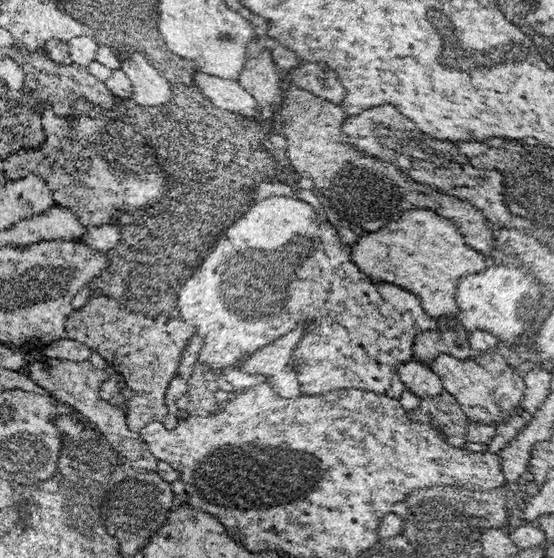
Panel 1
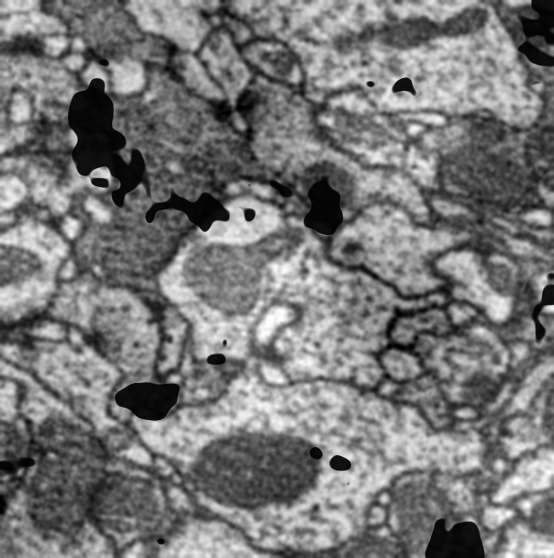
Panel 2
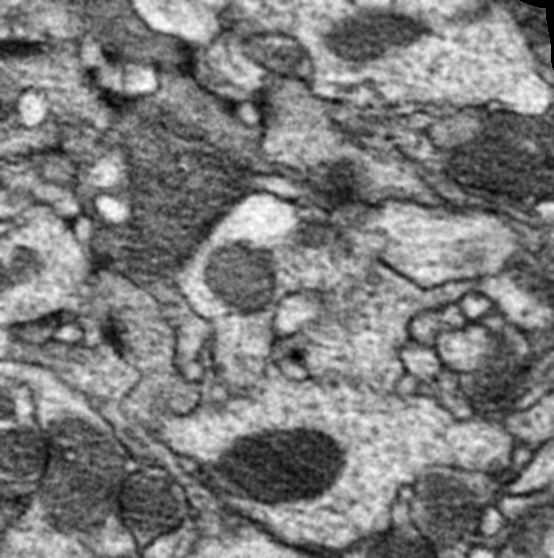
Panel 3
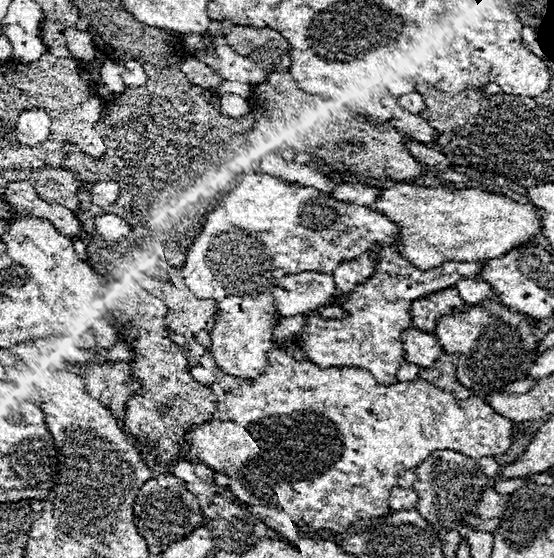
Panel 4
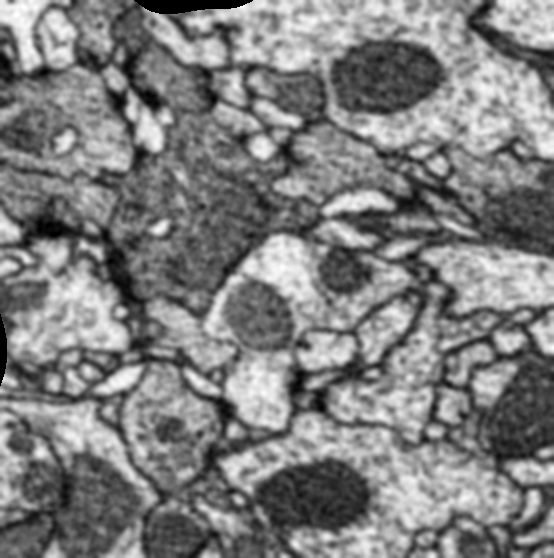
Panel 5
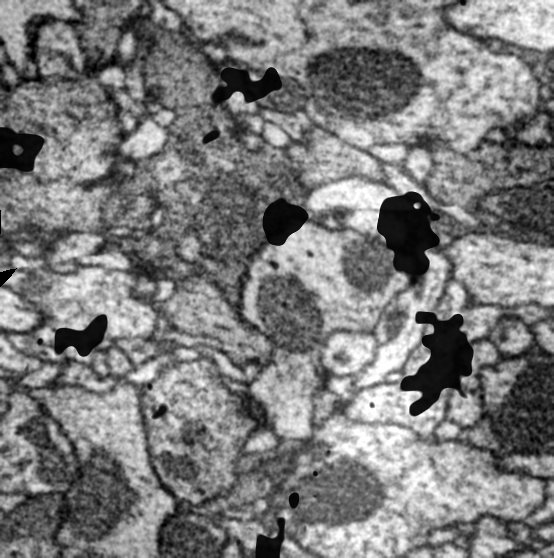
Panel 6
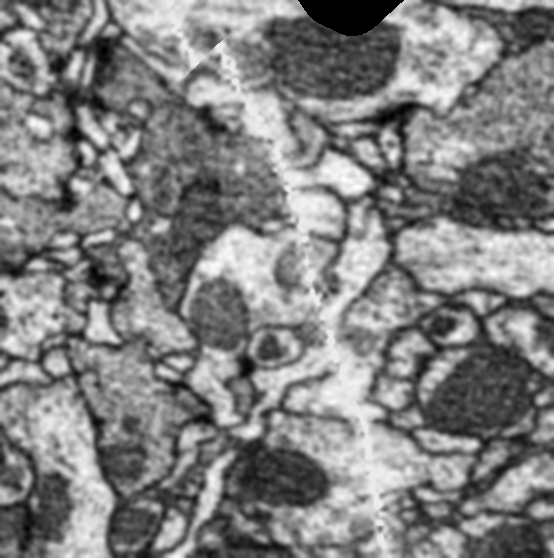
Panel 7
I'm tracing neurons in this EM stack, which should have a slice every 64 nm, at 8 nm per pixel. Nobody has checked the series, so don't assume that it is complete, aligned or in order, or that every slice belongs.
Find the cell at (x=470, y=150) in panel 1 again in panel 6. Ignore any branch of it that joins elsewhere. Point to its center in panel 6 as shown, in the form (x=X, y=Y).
(x=418, y=164)

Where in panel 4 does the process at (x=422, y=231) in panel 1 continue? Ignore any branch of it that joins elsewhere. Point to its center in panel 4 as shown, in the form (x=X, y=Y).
(x=438, y=225)

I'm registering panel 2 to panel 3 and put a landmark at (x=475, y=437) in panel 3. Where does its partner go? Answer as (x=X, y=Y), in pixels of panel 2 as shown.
(x=456, y=446)

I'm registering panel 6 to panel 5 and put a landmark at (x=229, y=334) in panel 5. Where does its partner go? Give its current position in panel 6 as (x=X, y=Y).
(x=261, y=332)

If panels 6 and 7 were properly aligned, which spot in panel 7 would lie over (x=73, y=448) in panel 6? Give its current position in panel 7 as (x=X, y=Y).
(x=24, y=457)

